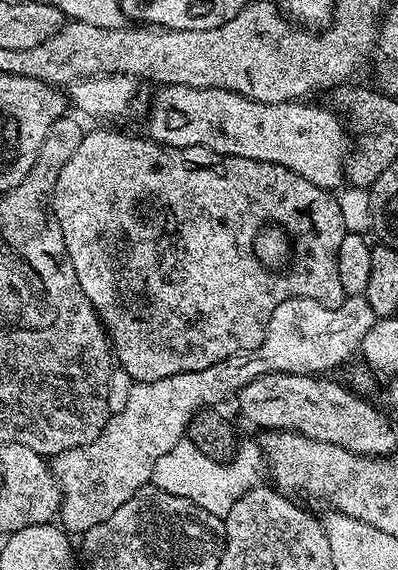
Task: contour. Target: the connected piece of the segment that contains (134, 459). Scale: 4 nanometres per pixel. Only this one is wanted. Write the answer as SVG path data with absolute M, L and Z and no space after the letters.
M364 295L349 296L344 299L342 306L337 308L328 308L316 300L301 296L290 298L274 310L262 346L258 346L253 352L231 356L230 359L218 362L201 372L174 374L170 378L158 378L158 382L133 383L132 389L128 391L126 406L122 406L120 412L109 415L108 425L104 427L101 436L94 438L94 442L86 446L66 450L51 457L50 467L60 484L58 520L64 532L83 534L90 531L94 526L98 526L98 522L106 522L106 518L110 518L110 514L114 514L118 506L126 503L139 488L145 487L154 474L154 462L158 462L158 458L162 458L162 454L166 454L166 450L173 448L179 440L185 439L190 418L194 418L196 412L220 406L223 400L228 400L231 396L233 399L251 380L271 372L289 372L303 376L331 373L331 368L346 363L352 355L355 357L359 353L360 343L364 341L377 319Z

